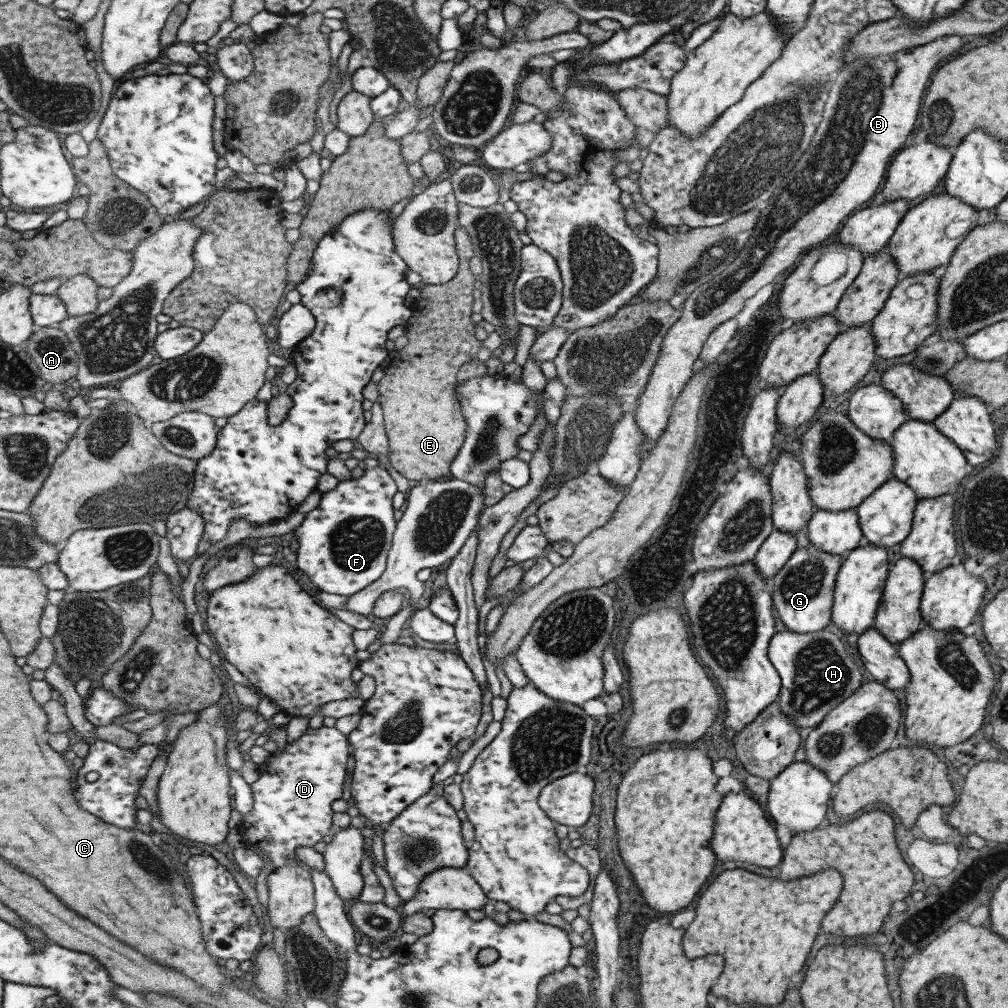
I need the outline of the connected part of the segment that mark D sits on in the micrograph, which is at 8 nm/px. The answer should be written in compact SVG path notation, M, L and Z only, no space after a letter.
M321 725L316 729L307 727L299 738L285 745L284 752L283 750L281 750L281 752L277 752L277 750L275 750L275 752L270 754L270 757L267 758L267 762L261 767L259 778L257 778L257 780L255 780L252 784L248 785L253 794L253 810L249 810L245 816L242 816L241 825L239 826L240 832L244 836L244 848L248 848L253 852L261 852L261 854L265 856L265 860L269 860L271 866L274 866L274 868L277 869L282 866L292 864L292 860L290 858L292 858L292 856L296 853L296 848L299 848L300 846L313 846L315 842L321 841L321 837L325 836L325 834L333 833L330 831L332 826L332 816L334 814L331 809L331 802L333 802L333 800L339 800L339 798L342 797L342 783L346 776L346 762L349 754L347 744L348 738L342 733L339 733L335 727L325 727L324 725Z

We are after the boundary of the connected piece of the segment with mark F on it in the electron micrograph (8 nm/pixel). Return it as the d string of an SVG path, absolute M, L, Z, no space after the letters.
M378 464L365 469L359 478L339 481L332 490L320 493L317 506L305 513L299 526L292 530L299 545L296 564L321 592L351 596L382 575L396 525L391 507L391 497L395 492L393 479Z

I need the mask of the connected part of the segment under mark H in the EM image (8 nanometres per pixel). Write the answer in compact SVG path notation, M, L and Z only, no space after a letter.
M831 627L805 634L785 629L769 639L766 651L771 666L780 678L776 698L779 710L801 728L816 727L843 698L859 688L863 680L863 674L853 662L843 637Z

